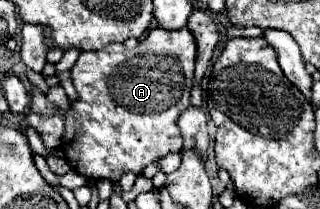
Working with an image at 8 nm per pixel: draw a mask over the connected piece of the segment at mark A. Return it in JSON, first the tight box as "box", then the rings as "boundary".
{"box":[63,28,195,184],"boundary":[[[153,28],[143,40],[139,40],[135,48],[127,48],[125,44],[109,44],[103,50],[81,52],[79,60],[71,68],[77,100],[73,100],[69,110],[65,112],[65,128],[69,128],[67,124],[71,122],[71,128],[79,126],[83,132],[81,136],[75,132],[75,136],[71,138],[65,132],[63,138],[67,160],[71,162],[71,166],[75,166],[73,170],[85,176],[87,180],[107,178],[115,184],[119,182],[123,172],[141,174],[143,168],[151,164],[155,158],[161,158],[169,152],[181,152],[183,138],[177,120],[183,108],[189,108],[195,54],[195,38],[187,28],[171,32],[163,28]]]}

